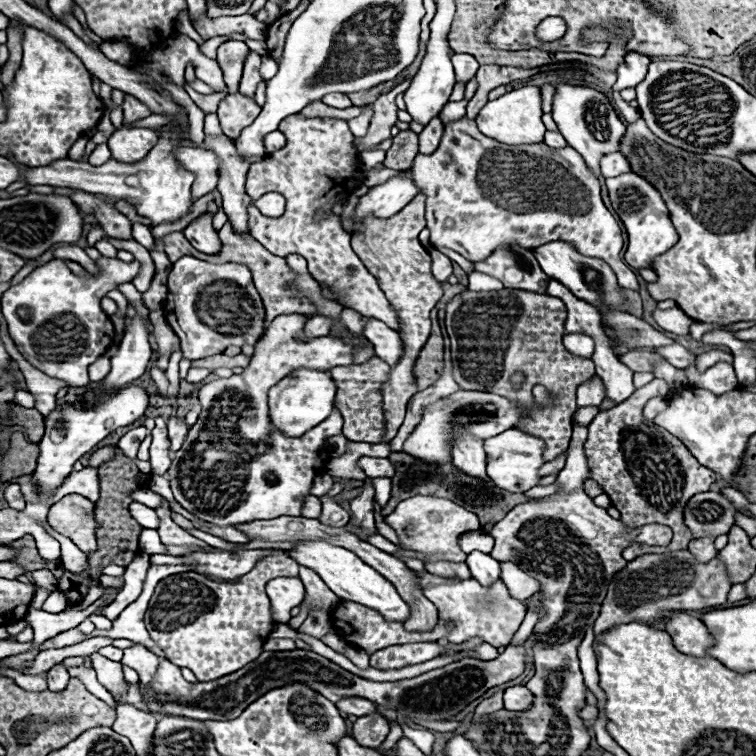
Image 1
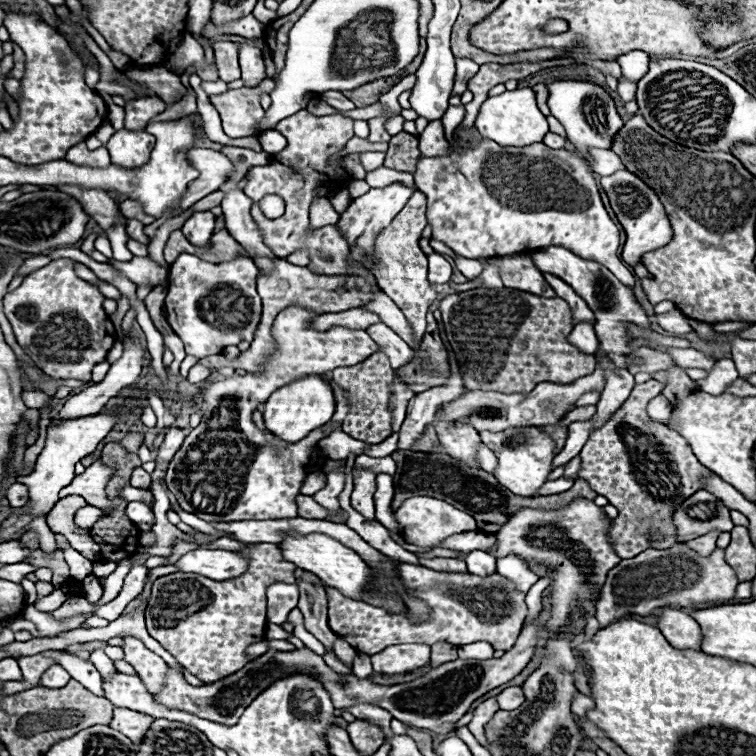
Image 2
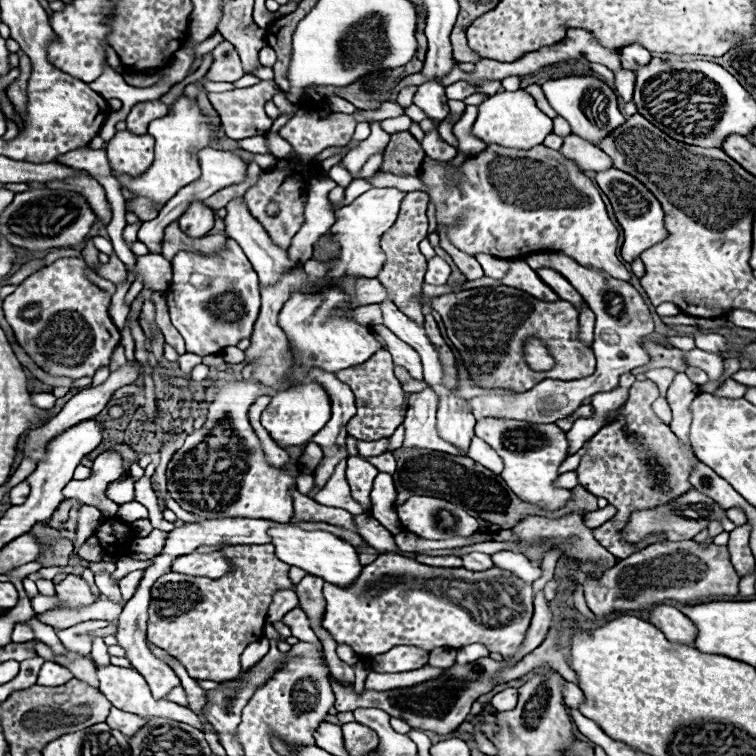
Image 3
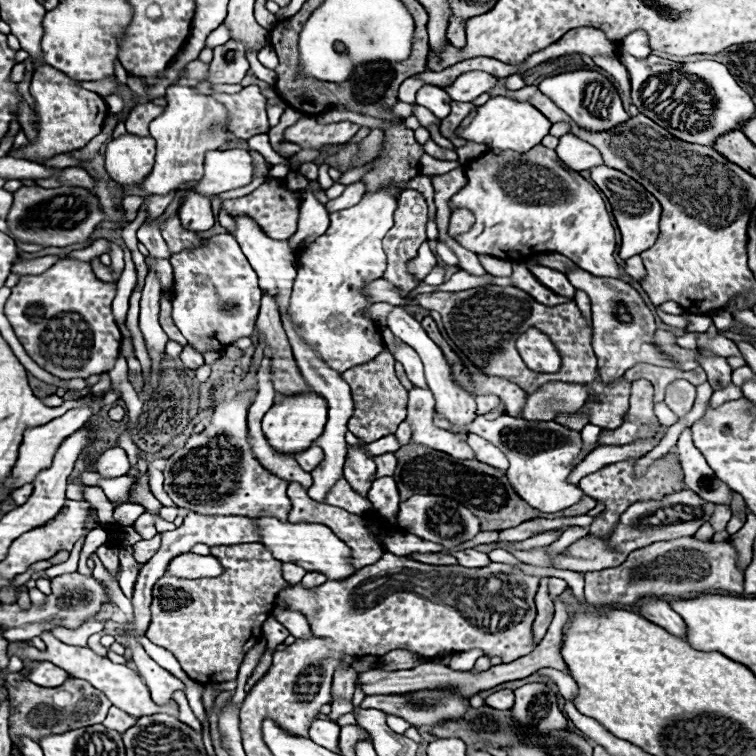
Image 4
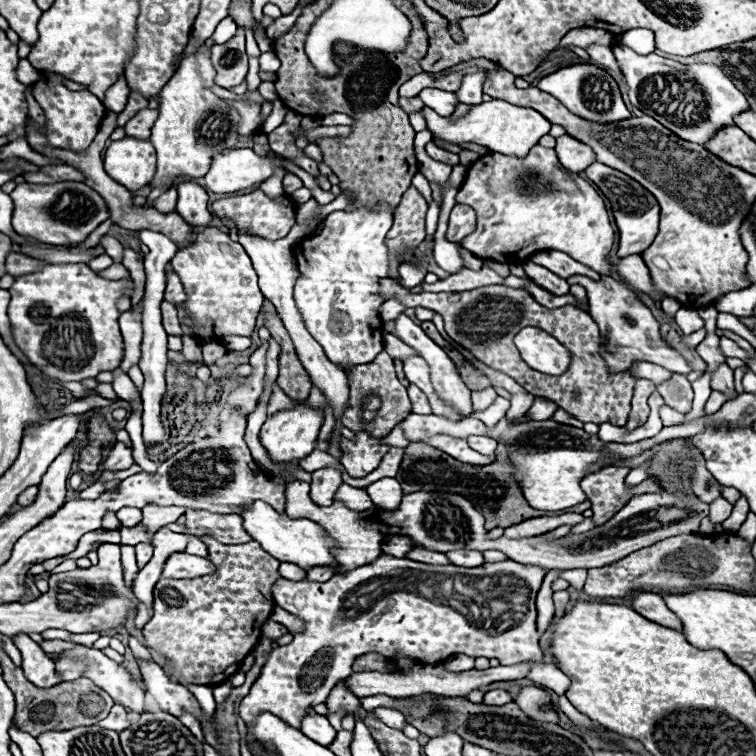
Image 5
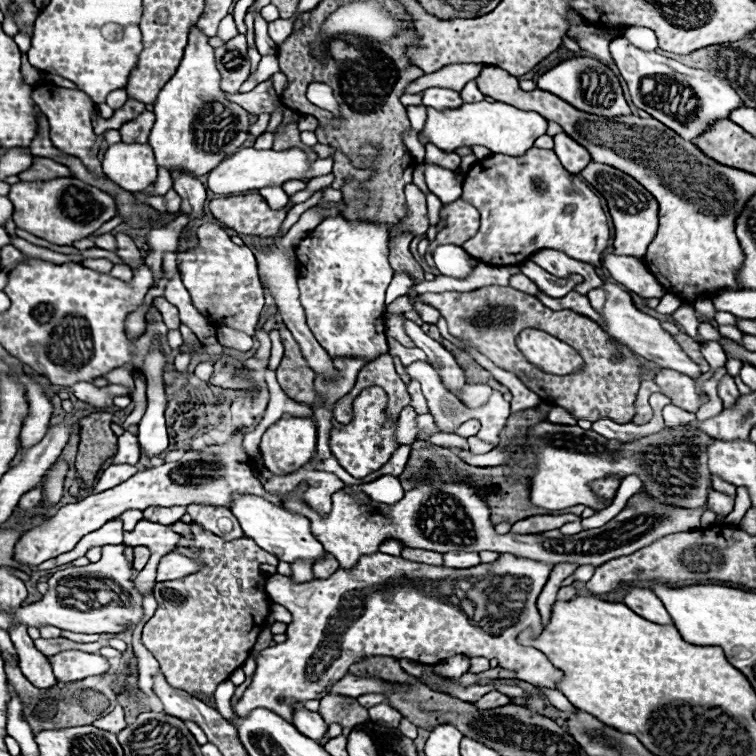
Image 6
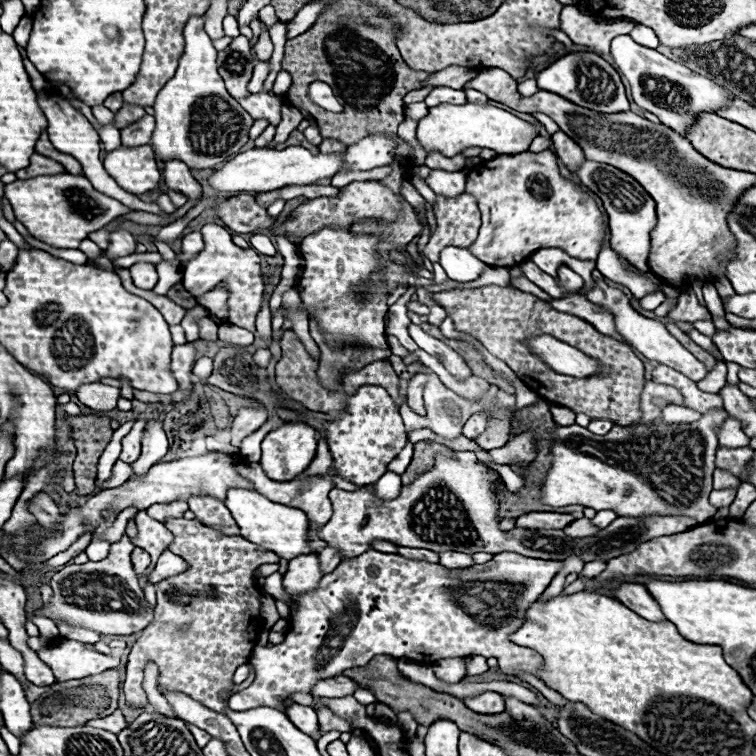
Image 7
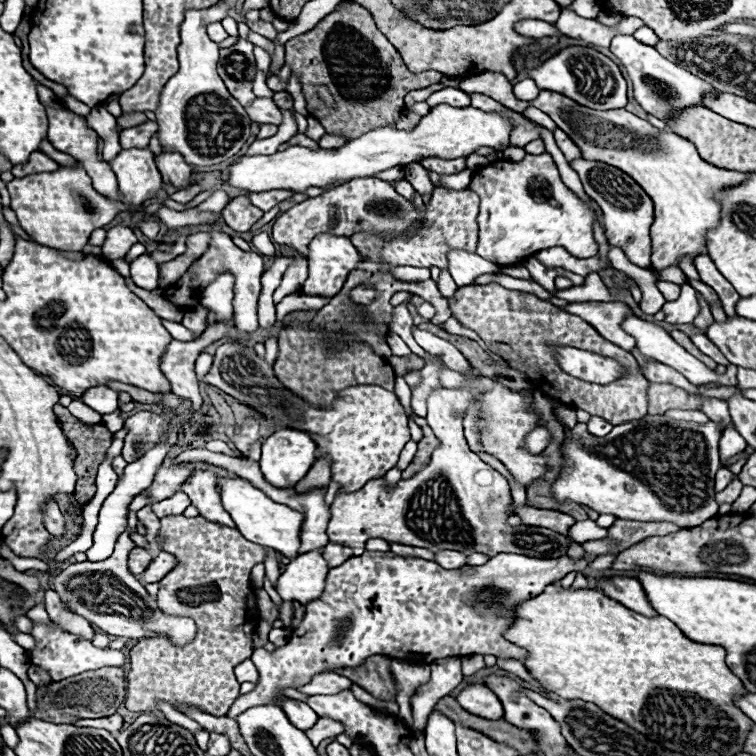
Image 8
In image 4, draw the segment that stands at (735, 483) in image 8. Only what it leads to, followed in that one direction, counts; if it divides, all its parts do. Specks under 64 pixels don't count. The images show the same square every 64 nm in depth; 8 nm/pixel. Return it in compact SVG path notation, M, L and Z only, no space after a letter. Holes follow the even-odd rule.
M716 504L714 506L714 514L710 516L710 524L712 524L712 528L718 532L718 530L724 530L726 528L726 522L730 520L730 506L726 506L726 504Z

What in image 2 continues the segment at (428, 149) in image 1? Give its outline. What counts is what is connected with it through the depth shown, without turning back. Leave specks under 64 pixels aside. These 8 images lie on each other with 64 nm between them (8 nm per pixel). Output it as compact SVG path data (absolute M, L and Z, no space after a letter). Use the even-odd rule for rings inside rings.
M432 120L418 138L420 138L422 156L446 156L450 152L450 144L444 138L440 120Z

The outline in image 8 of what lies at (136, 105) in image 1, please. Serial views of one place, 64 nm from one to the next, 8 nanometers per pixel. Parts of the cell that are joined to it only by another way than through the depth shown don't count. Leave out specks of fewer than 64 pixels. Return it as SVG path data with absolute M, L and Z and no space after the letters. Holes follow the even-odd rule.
M150 120L140 126L124 128L124 132L120 132L120 144L122 148L146 148L156 130L158 130L156 122L150 122Z

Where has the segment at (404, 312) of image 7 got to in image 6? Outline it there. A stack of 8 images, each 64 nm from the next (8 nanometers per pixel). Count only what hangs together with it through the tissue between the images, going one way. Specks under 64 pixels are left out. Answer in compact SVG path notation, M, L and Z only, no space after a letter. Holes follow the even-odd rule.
M392 314L386 318L386 336L398 340L400 344L408 344L412 346L412 340L408 340L406 332L404 332L404 314Z

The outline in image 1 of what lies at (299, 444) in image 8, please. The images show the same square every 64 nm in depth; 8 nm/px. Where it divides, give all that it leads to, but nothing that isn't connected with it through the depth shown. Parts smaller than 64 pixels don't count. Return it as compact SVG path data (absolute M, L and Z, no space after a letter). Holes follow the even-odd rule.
M302 368L294 374L286 376L274 388L270 388L270 394L268 394L272 426L276 426L280 432L284 432L284 436L302 436L310 428L324 422L328 414L332 414L334 394L336 394L336 386L326 372Z

